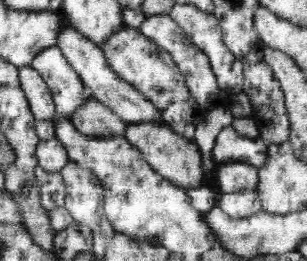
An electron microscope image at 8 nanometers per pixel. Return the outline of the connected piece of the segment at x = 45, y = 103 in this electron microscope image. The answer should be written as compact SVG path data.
M29 66L18 68L18 74L20 74L20 86L24 89L26 100L30 104L34 118L36 120L54 119L57 112L46 82Z

